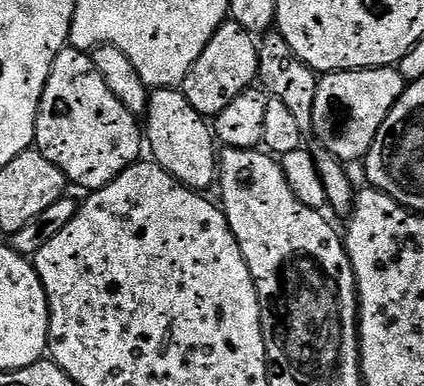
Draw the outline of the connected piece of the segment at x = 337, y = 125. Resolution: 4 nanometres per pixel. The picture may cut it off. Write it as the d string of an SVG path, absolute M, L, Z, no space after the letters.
M377 66L363 70L337 70L323 74L313 87L315 103L312 105L312 134L318 137L317 145L331 153L343 164L361 163L380 132L380 124L388 120L388 112L400 100L407 88L402 73L393 66Z

